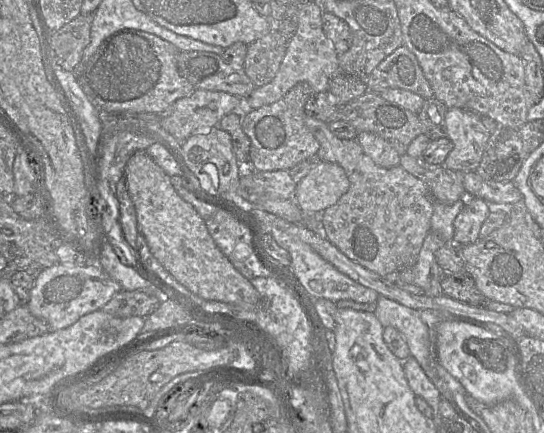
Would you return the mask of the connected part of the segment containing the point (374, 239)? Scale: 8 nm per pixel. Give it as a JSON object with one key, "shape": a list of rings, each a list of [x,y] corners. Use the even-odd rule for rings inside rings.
{"shape":[[[305,115],[305,124],[319,143],[317,160],[340,165],[350,183],[348,191],[337,203],[319,215],[323,235],[350,260],[382,277],[395,271],[412,268],[417,261],[426,235],[431,231],[433,200],[426,185],[405,171],[401,165],[389,169],[377,166],[364,153],[356,139],[337,138],[329,130],[327,123]]]}

